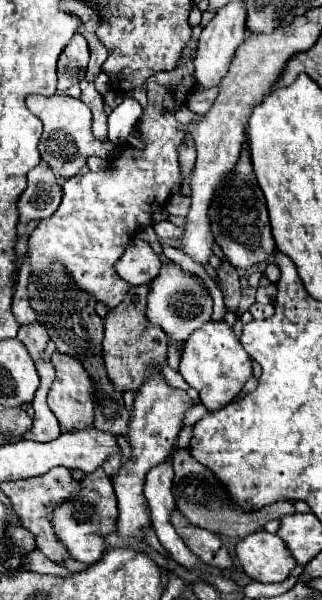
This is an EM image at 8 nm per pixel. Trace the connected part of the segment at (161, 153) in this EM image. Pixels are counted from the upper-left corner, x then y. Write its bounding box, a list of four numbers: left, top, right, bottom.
[28,55,194,307]

